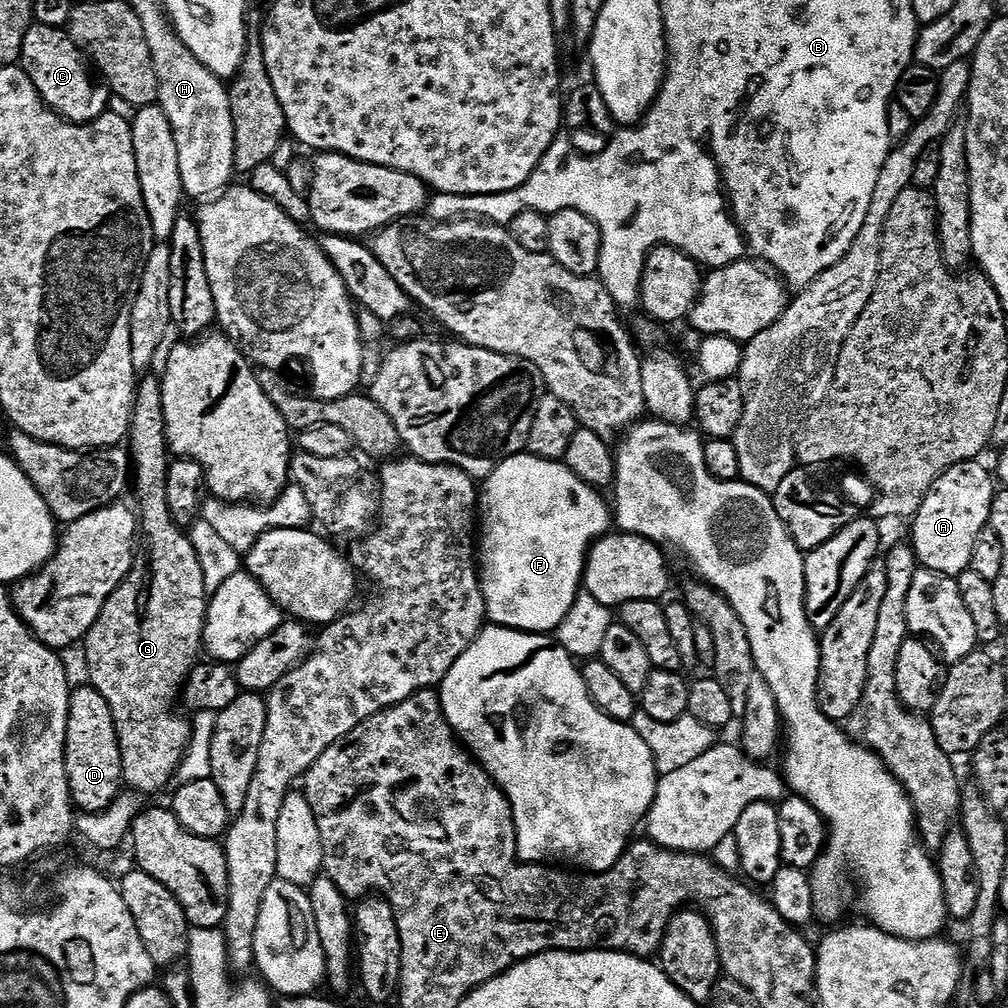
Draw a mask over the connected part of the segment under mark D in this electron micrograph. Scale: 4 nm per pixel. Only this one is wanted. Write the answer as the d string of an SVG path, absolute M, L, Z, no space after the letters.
M85 686L68 697L66 719L68 725L64 731L64 761L68 775L68 792L72 803L89 814L101 814L115 803L122 792L122 758L120 743L116 737L114 718L110 706L102 694L91 686Z

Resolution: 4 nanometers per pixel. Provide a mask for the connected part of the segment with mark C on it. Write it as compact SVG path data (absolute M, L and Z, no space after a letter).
M33 23L32 28L26 30L26 38L22 38L18 64L24 69L30 82L34 82L45 106L54 110L62 119L69 120L72 124L89 124L100 115L101 105L92 104L89 61L65 29Z

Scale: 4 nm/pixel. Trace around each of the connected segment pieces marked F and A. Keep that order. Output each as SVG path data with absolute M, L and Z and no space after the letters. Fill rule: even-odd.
M521 454L506 458L486 477L482 484L482 491L478 496L478 575L480 589L484 591L486 616L493 625L501 628L514 628L517 632L555 633L563 618L567 616L567 612L571 608L573 601L575 601L577 593L581 591L585 560L588 559L589 549L609 531L610 525L614 520L613 513L610 511L609 501L607 504L600 496L603 495L586 482L582 482L582 478L575 476L567 464L554 460L543 460L531 454Z
M967 460L940 475L912 518L910 544L921 567L953 578L969 569L974 544L988 525L990 506L996 493L993 475L991 478L981 462Z

